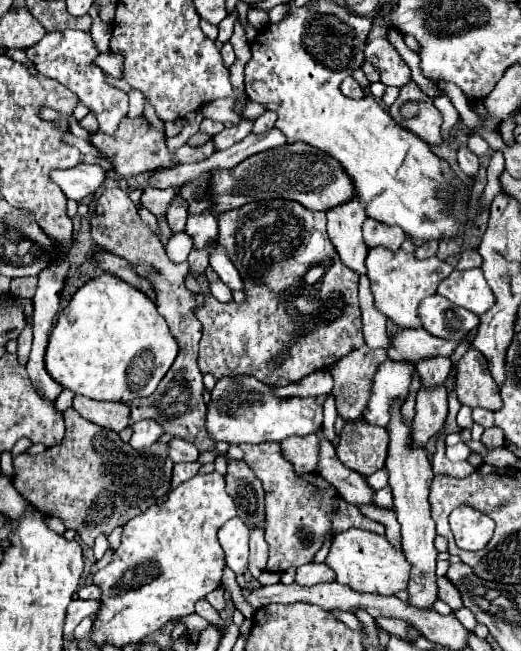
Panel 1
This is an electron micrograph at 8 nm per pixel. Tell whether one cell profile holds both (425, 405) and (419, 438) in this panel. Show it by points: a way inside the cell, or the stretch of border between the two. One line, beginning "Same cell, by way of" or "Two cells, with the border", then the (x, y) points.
Same cell, by way of (425, 422)

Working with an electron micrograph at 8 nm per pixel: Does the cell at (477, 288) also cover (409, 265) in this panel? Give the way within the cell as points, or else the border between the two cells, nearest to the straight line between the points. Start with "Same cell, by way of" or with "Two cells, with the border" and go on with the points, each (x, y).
Two cells, with the border (435, 293), (438, 284), (442, 282), (444, 278), (447, 278), (455, 269)

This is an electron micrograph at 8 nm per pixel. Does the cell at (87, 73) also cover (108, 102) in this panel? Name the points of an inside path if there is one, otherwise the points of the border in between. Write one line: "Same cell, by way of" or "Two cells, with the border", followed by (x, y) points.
Same cell, by way of (96, 87)

